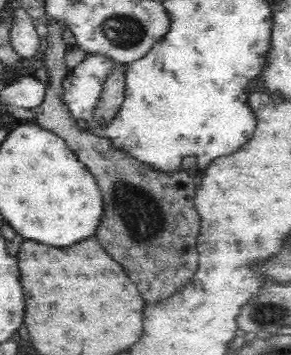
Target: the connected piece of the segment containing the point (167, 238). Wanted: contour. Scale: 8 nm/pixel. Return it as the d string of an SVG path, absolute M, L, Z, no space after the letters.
M57 21L47 23L47 28L48 49L40 62L46 66L49 85L46 86L45 100L33 109L34 121L66 140L79 160L94 174L103 195L103 218L96 232L101 246L122 265L146 302L157 303L169 298L192 279L198 267L196 238L200 231L200 216L194 207L194 196L199 186L195 186L187 172L159 172L117 149L111 139L77 126L63 101L61 86L70 69L65 63L66 44L62 30Z

